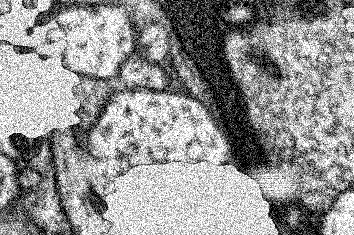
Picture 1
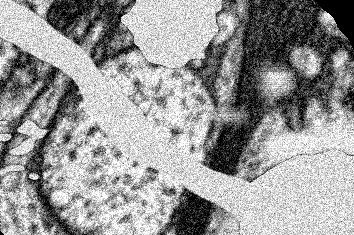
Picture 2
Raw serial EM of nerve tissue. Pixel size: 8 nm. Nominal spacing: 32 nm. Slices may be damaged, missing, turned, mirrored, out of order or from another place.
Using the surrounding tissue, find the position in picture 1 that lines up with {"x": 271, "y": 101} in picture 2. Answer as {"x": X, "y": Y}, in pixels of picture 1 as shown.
{"x": 239, "y": 66}

